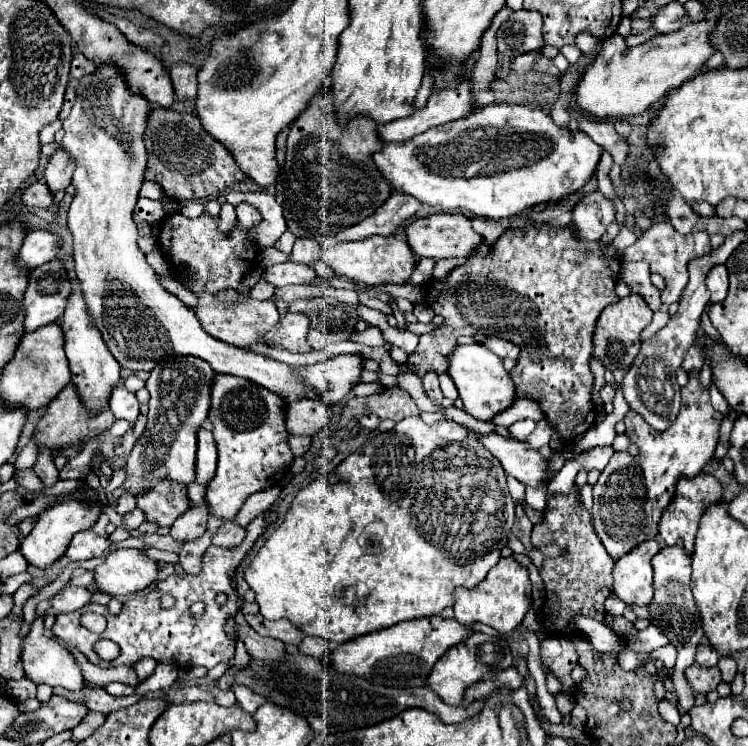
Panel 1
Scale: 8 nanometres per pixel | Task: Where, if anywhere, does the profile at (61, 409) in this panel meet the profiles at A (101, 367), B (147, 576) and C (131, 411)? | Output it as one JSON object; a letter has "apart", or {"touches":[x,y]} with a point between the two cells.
{"A":{"touches":[84,400]},"B":"apart","C":{"touches":[111,412]}}

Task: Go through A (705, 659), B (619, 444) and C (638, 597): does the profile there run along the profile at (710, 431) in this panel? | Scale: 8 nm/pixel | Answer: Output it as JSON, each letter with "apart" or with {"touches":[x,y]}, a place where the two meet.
{"A":"apart","B":{"touches":[632,443]},"C":{"touches":[634,546]}}

